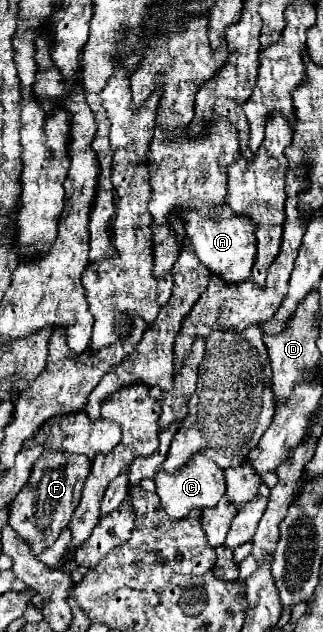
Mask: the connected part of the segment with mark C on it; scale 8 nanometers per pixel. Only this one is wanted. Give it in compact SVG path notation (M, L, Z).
M194 455L186 465L182 465L174 473L158 471L154 477L154 483L156 483L156 493L162 501L162 507L166 509L168 517L172 517L172 519L182 519L192 509L216 507L220 497L226 493L224 471L212 459L206 459L204 455Z

